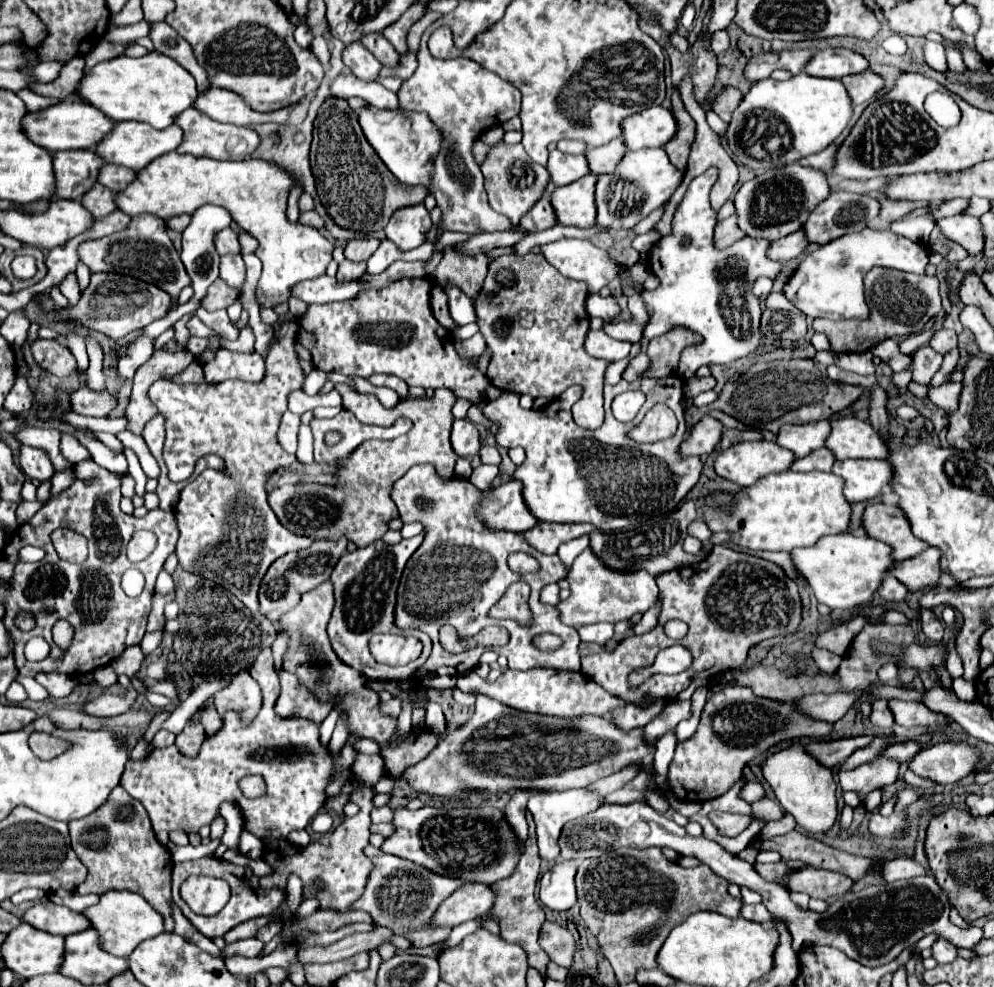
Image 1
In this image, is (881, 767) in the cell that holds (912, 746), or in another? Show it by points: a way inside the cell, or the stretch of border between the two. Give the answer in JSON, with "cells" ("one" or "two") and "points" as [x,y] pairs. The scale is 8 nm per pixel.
{"cells":"two","points":[[878,755],[881,755],[882,757],[887,757],[889,760],[896,760],[896,763],[899,763],[900,765]]}

